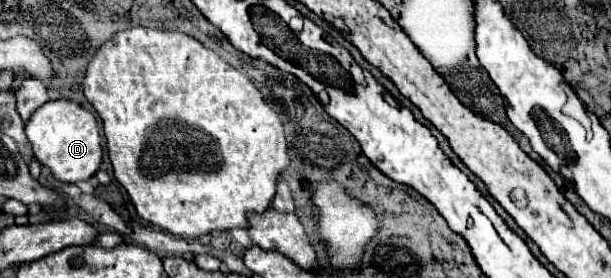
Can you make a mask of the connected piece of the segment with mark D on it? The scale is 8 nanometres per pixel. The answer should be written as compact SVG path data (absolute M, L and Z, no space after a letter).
M69 99L47 101L39 107L25 125L27 139L33 147L35 157L51 169L51 173L67 183L77 183L89 179L99 169L103 149L101 149L101 135L97 129L95 117L83 109L81 105Z

